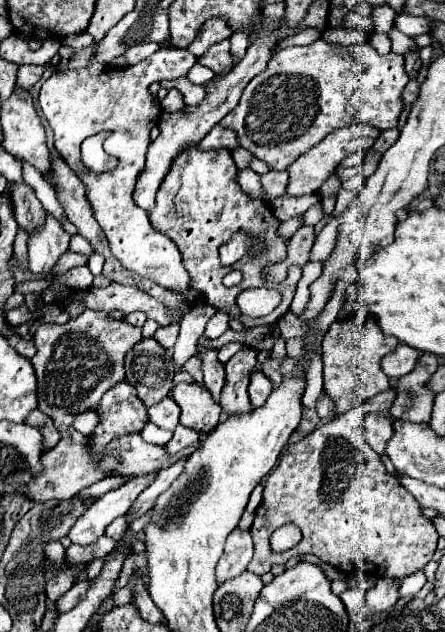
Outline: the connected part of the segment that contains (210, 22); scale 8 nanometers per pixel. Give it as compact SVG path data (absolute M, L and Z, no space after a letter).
M212 16L202 24L196 40L190 44L190 50L192 50L192 54L196 54L200 58L200 54L204 54L208 50L208 46L212 46L214 42L228 38L228 36L232 36L232 26L228 24L228 20L220 18L220 16L218 18Z

